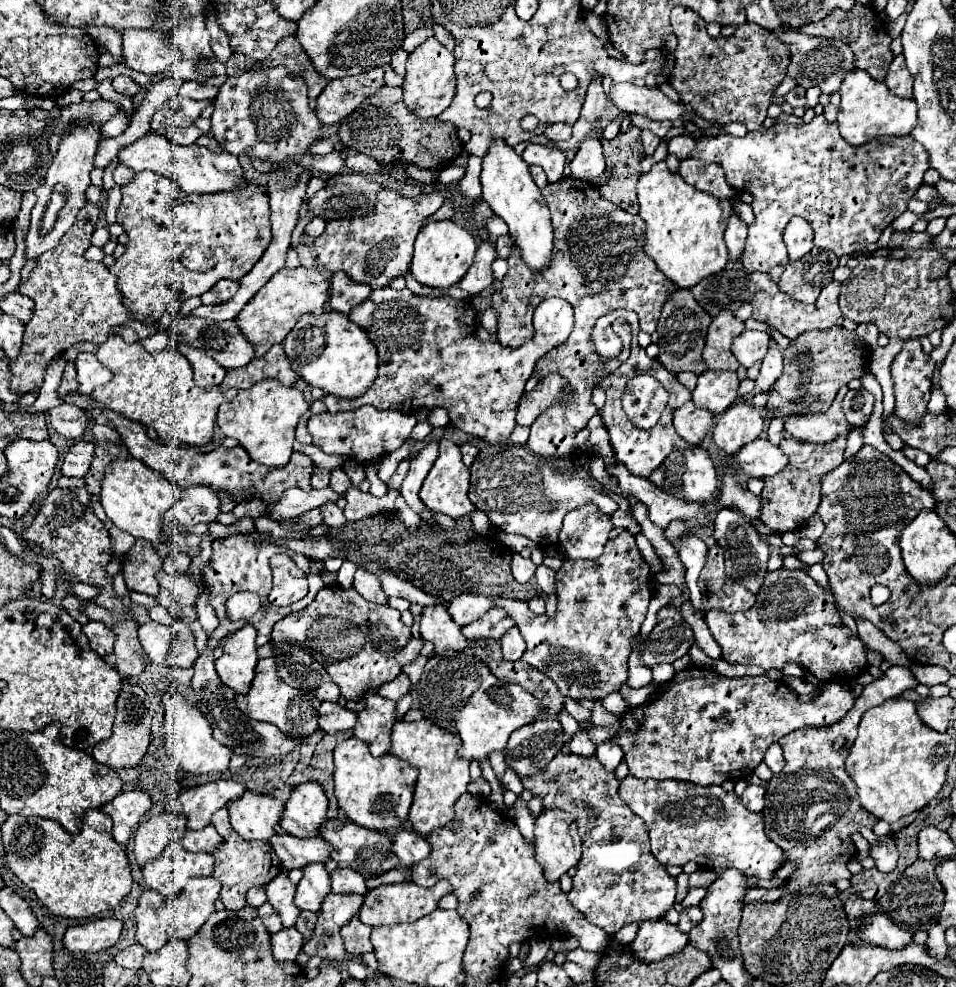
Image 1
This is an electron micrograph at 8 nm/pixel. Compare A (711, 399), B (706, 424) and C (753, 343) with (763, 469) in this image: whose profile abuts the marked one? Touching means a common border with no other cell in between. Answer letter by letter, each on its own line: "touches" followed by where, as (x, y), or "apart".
A: apart
B: apart
C: apart

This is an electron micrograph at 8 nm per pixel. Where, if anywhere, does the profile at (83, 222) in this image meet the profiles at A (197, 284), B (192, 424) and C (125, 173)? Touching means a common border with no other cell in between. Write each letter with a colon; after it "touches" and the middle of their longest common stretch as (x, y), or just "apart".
A: touches (121, 293)
B: touches (104, 341)
C: apart

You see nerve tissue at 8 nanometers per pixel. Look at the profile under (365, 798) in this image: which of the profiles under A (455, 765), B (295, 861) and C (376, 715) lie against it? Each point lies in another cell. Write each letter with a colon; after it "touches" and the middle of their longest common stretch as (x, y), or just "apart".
A: touches (414, 782)
B: apart
C: touches (368, 747)

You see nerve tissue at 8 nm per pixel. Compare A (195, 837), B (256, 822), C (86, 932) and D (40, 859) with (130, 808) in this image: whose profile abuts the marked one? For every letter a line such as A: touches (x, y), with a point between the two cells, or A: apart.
A: apart
B: apart
C: apart
D: touches (111, 828)

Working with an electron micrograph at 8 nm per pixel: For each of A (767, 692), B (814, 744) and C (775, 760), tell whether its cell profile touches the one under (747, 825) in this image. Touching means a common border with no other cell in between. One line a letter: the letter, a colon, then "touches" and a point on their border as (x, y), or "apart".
A: touches (674, 779)
B: touches (771, 839)
C: apart

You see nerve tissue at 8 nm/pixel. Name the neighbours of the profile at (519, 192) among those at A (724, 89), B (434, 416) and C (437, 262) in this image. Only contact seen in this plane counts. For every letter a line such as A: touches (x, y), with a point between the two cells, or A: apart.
A: apart
B: apart
C: apart

